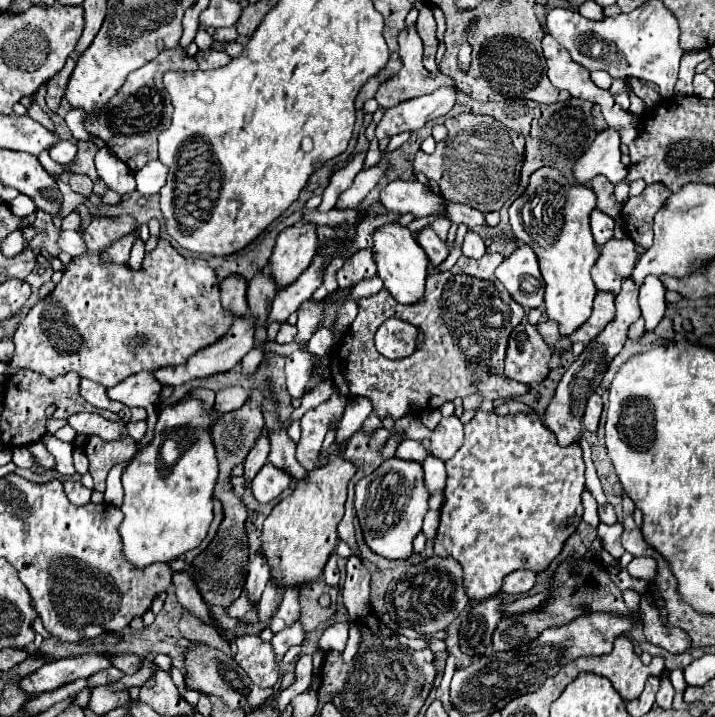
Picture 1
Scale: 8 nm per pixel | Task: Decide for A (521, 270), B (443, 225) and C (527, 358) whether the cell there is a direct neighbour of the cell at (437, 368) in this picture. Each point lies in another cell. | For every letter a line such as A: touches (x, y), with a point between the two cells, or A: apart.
A: touches (504, 287)
B: apart
C: touches (505, 355)

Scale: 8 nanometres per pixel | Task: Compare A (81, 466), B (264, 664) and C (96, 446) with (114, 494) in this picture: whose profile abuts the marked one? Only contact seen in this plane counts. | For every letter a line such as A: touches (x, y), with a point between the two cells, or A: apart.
A: apart
B: apart
C: touches (112, 468)

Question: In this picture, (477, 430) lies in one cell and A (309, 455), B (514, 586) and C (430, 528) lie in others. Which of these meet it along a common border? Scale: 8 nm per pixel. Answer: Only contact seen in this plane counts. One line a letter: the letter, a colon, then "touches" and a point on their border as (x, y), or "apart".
A: apart
B: touches (515, 571)
C: touches (438, 526)

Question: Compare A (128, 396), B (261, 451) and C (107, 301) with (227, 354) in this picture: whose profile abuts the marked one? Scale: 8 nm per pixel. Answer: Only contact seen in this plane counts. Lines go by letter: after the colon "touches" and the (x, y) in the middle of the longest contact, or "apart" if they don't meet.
A: touches (156, 379)
B: apart
C: touches (196, 350)

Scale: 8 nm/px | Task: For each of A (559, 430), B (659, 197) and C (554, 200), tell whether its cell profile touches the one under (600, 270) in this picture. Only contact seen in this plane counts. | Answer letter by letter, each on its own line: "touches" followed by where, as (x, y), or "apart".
A: touches (621, 285)
B: touches (632, 241)
C: touches (591, 269)

